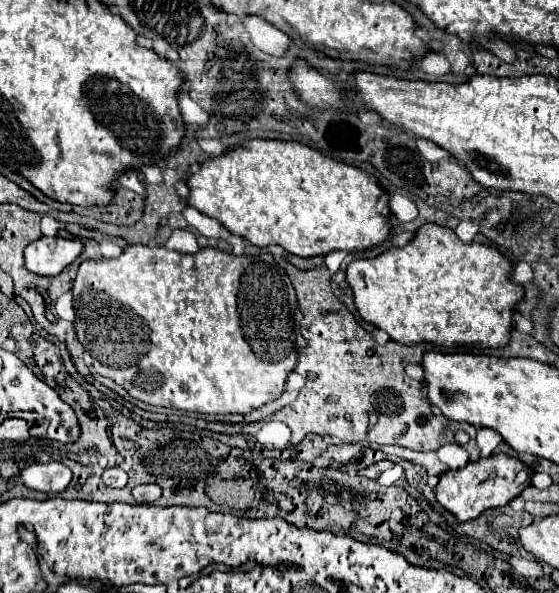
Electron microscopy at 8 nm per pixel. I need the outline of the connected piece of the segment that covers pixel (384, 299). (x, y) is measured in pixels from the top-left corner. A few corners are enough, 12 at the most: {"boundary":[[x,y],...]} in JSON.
{"boundary":[[447,227],[353,261],[363,321],[403,345],[505,347],[525,289]]}

